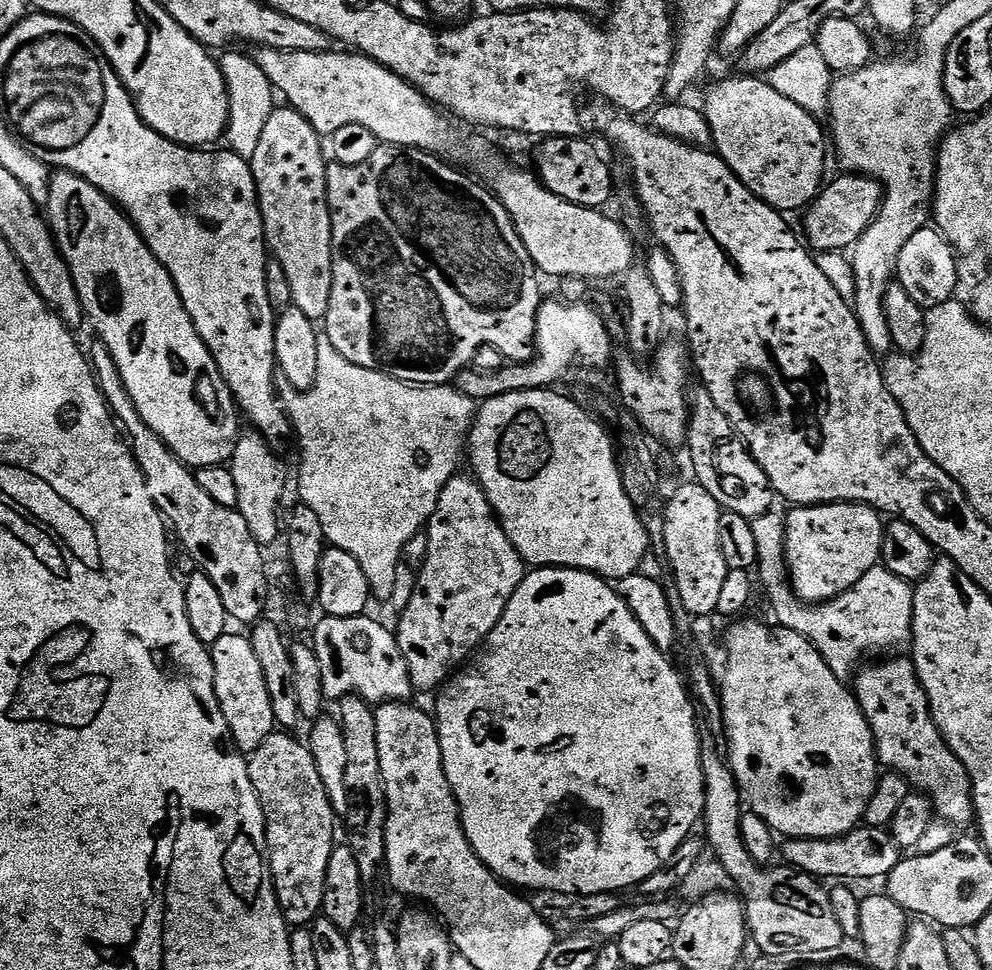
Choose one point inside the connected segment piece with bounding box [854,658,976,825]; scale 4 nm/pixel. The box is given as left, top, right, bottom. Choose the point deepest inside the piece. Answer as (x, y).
(890, 694)

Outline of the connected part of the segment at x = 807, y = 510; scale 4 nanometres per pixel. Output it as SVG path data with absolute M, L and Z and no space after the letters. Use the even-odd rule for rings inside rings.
M810 504L796 506L784 521L788 579L799 600L825 604L848 592L881 563L885 521L867 504Z

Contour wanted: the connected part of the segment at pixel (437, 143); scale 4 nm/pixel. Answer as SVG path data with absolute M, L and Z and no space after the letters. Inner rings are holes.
M257 47L254 52L254 59L262 71L265 72L266 78L272 84L273 89L282 97L285 96L287 103L291 107L300 112L301 116L314 128L321 138L330 138L338 130L342 130L342 126L366 126L366 130L370 130L370 134L374 134L380 144L397 144L403 148L420 148L423 152L431 152L433 154L445 154L444 152L456 152L460 148L460 132L447 120L449 117L437 105L433 104L427 96L424 96L413 84L408 84L398 74L394 74L386 66L382 66L376 60L371 60L369 56L362 56L352 50L329 50L327 52L283 52L277 48Z

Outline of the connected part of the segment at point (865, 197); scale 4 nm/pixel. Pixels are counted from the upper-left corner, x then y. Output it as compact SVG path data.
M843 175L837 180L829 179L803 213L805 216L802 236L813 253L844 252L851 249L880 213L884 201L884 187L872 176Z

